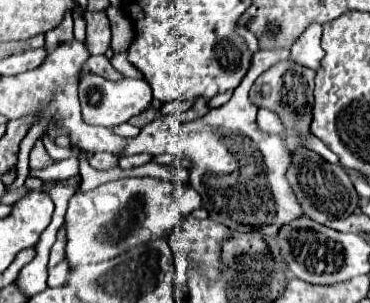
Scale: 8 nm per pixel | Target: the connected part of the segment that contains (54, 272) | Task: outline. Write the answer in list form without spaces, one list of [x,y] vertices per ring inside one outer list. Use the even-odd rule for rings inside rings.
[[[60,261],[56,267],[52,267],[48,271],[48,287],[58,287],[58,285],[64,285],[66,281],[66,273],[68,273],[68,263]]]

